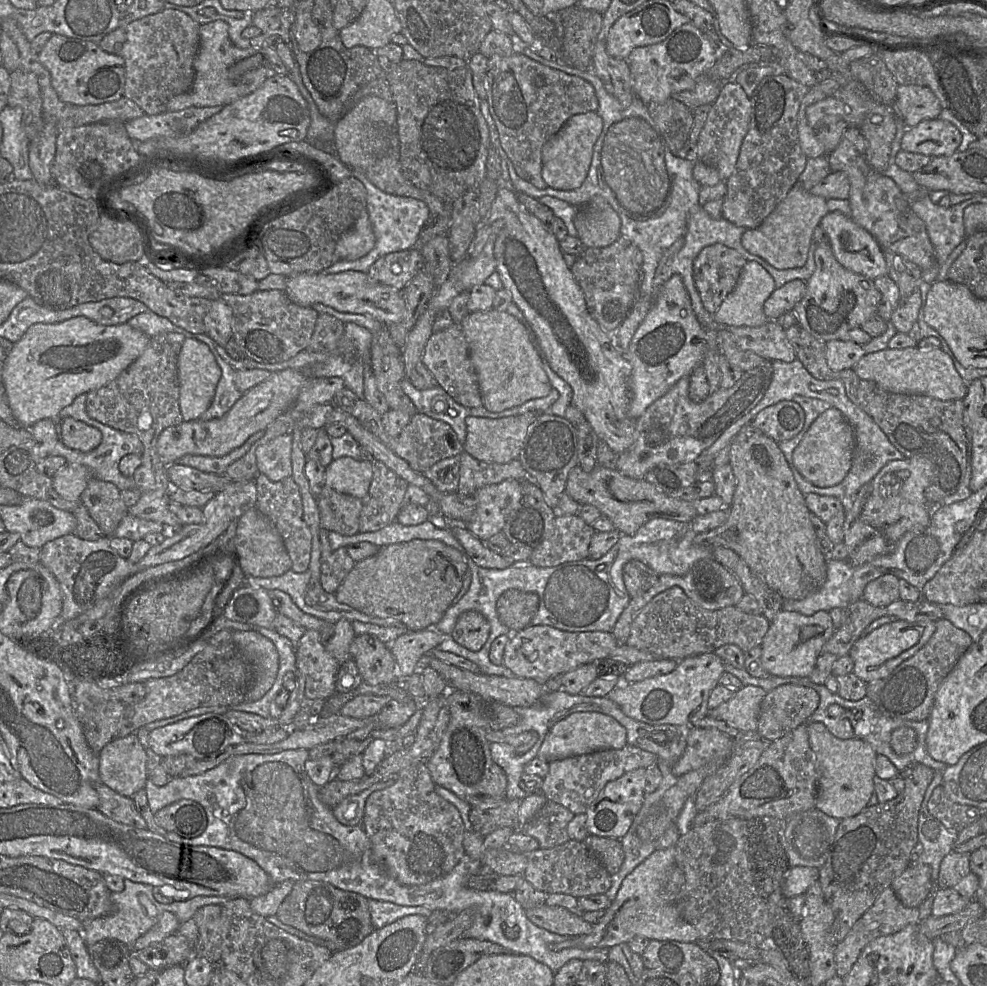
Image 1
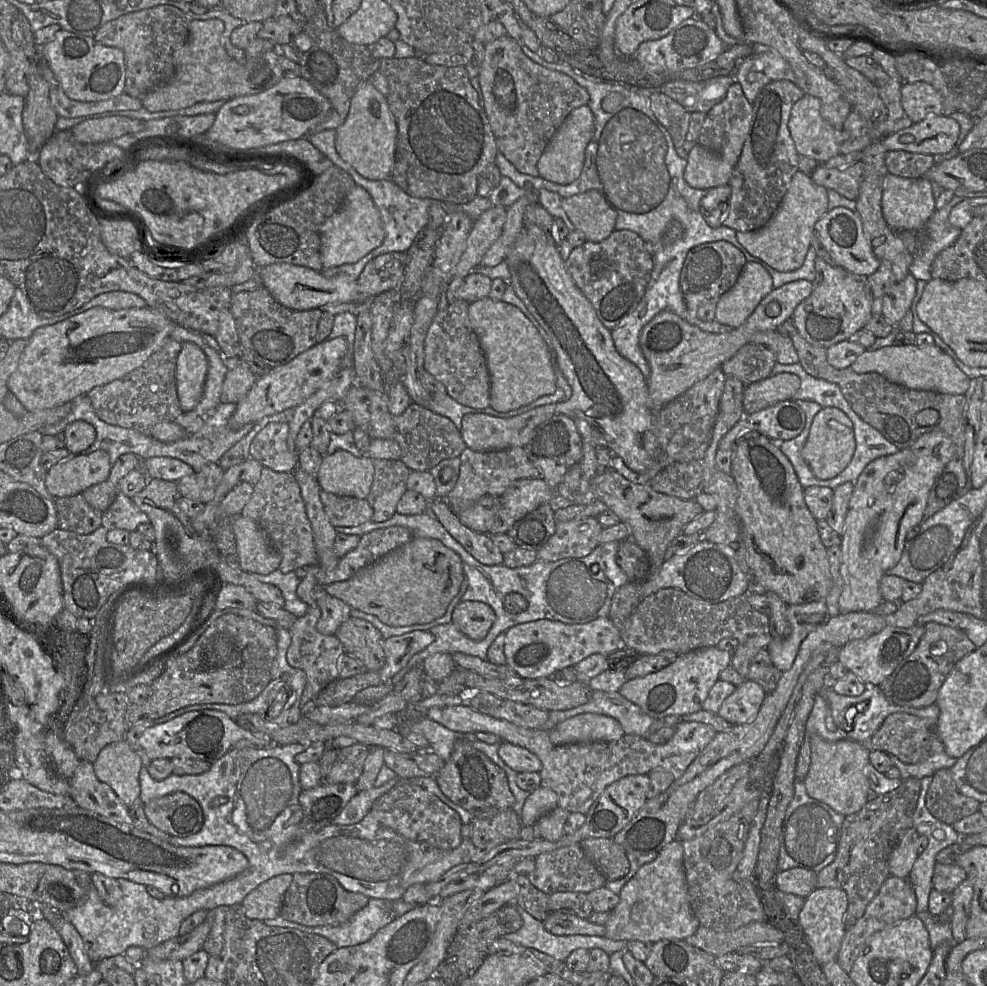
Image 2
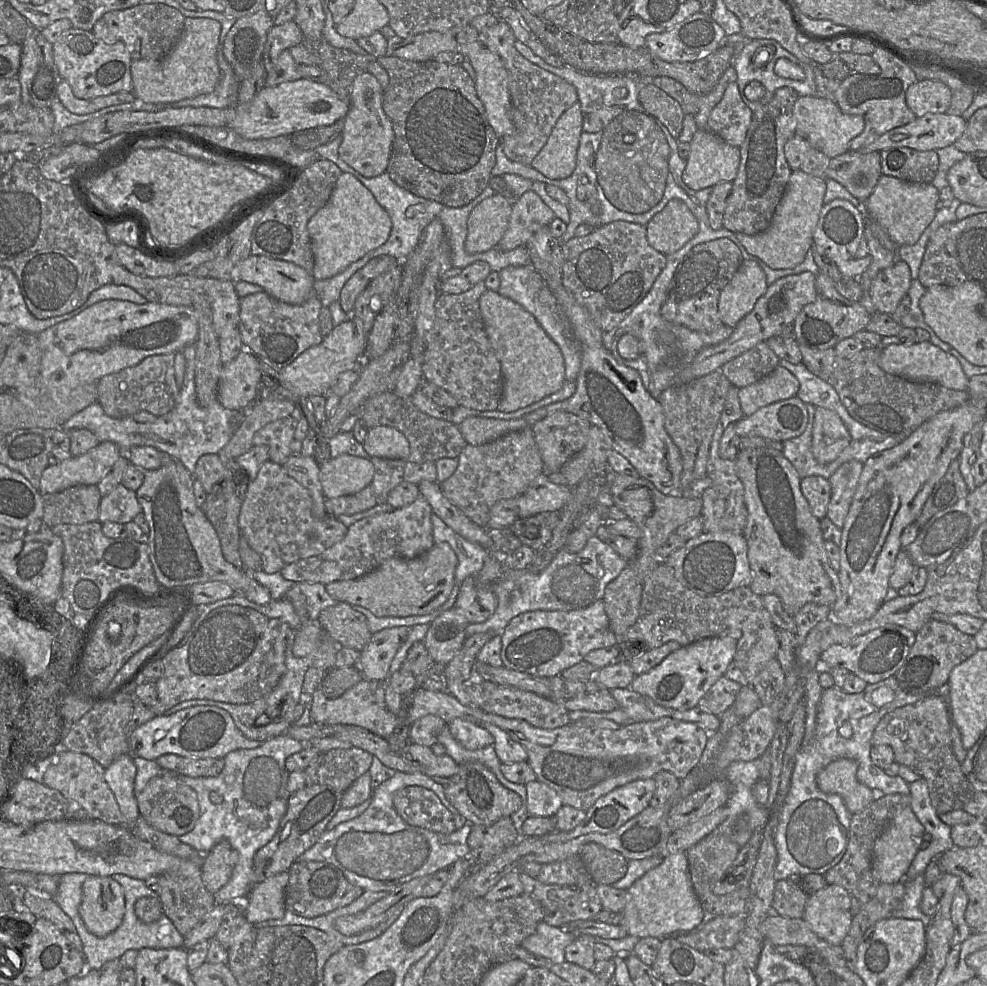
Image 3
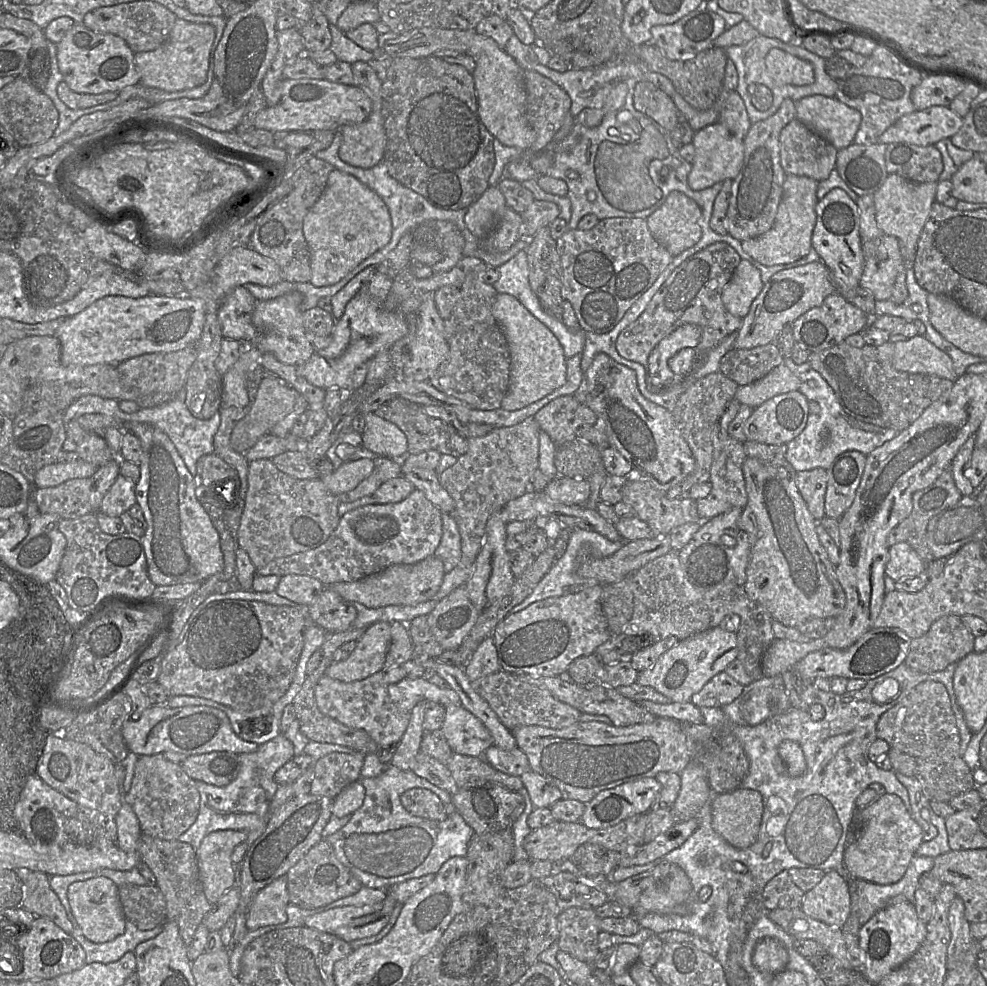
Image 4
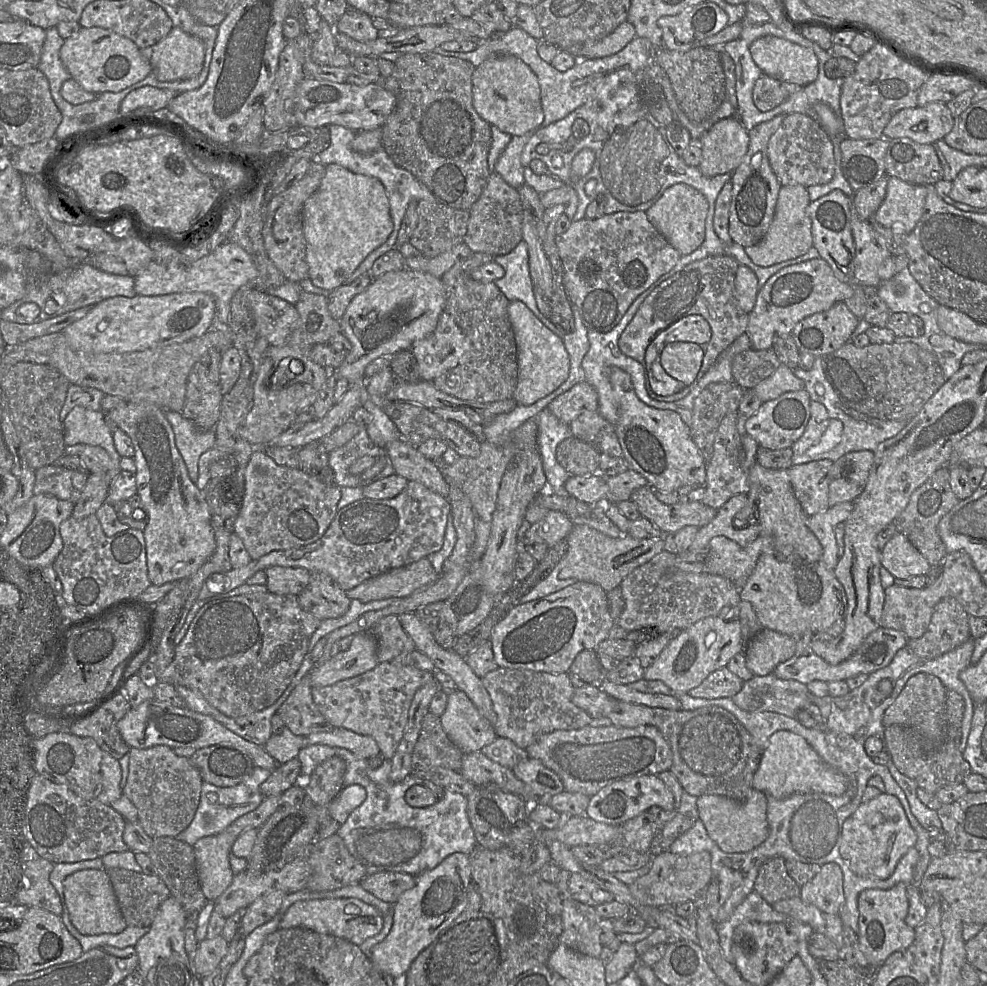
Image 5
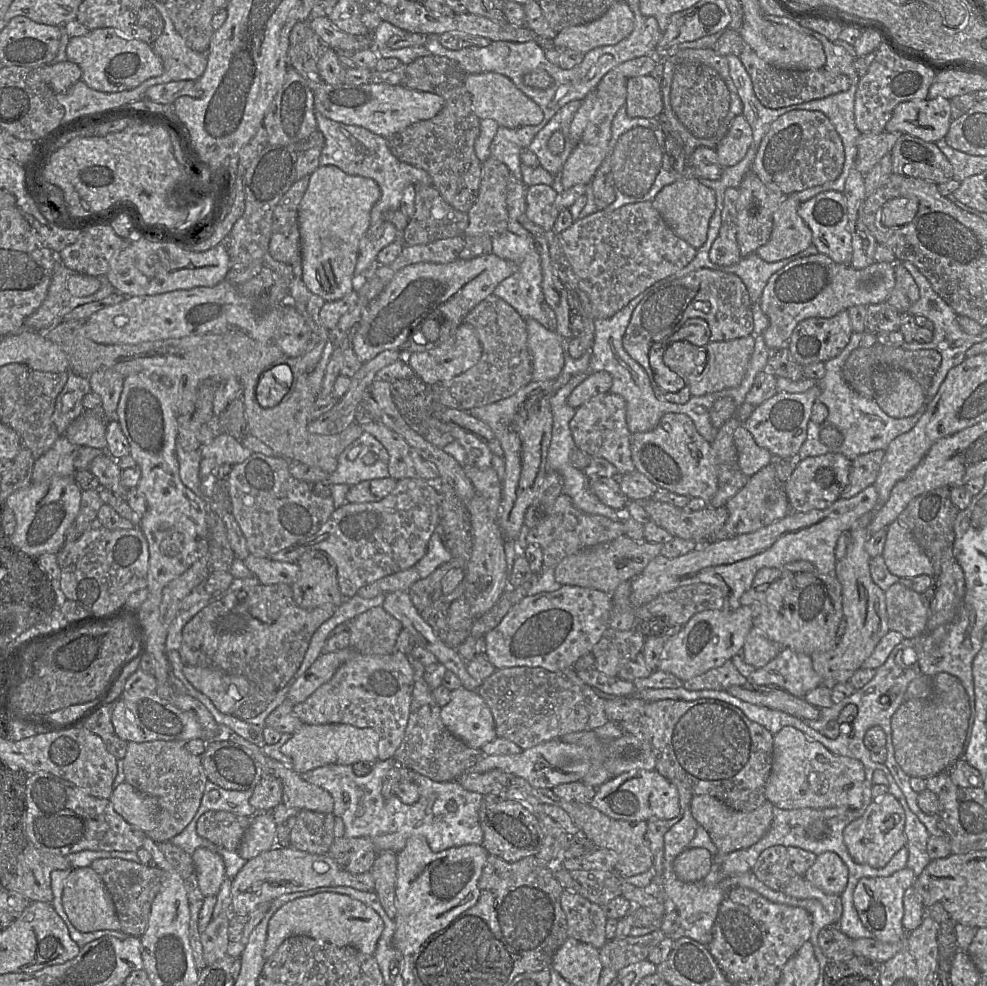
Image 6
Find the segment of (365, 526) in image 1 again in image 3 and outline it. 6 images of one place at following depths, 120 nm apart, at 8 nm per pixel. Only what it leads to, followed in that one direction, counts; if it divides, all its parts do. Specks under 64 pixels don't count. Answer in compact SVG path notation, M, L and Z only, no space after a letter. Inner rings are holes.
M373 457L372 463L372 490L377 504L385 504L390 491L403 481L406 460Z

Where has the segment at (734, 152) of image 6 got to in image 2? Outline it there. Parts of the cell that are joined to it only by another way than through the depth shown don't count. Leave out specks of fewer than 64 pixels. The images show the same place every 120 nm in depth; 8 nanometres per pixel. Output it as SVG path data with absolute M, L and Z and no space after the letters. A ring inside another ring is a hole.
M698 143L694 144L686 160L684 179L696 189L727 185L734 169L720 155Z

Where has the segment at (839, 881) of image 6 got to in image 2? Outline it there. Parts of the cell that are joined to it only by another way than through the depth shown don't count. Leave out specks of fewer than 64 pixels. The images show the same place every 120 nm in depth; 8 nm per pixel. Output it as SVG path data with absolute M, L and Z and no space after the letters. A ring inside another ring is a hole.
M815 888L805 898L804 906L799 914L798 924L811 946L814 957L821 966L837 958L846 933L844 917L847 908L847 894L839 888Z

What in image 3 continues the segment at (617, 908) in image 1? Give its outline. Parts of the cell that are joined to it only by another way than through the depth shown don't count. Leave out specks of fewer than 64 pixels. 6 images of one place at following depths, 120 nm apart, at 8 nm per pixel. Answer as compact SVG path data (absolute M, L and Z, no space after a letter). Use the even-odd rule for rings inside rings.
M686 852L669 854L663 862L636 880L627 890L627 903L620 925L628 935L639 938L674 937L701 924L704 911L695 894Z

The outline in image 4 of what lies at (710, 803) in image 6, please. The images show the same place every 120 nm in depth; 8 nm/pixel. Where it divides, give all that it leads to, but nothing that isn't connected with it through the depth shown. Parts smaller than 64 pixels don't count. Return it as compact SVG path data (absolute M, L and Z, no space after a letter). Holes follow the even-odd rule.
M739 787L732 792L712 796L711 811L713 830L732 847L746 849L757 841L764 811L763 797L758 791Z

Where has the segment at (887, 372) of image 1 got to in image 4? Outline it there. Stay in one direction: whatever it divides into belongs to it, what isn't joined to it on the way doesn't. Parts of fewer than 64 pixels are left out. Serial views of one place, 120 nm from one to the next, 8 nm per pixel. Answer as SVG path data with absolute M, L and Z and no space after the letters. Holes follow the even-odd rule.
M919 334L895 342L893 366L898 371L938 376L952 382L959 377L950 356Z

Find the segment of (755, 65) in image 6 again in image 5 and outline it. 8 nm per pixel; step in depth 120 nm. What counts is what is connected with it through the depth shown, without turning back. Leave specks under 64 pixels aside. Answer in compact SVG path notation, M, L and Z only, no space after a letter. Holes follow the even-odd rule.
M763 73L755 83L752 98L755 106L760 111L766 112L780 105L803 87L774 79Z

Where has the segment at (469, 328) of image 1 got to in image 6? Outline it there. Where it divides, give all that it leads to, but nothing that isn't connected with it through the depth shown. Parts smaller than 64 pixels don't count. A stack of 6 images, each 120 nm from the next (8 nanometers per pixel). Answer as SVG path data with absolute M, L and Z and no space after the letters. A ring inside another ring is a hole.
M533 318L526 319L528 348L533 359L533 381L553 381L565 364L565 341Z

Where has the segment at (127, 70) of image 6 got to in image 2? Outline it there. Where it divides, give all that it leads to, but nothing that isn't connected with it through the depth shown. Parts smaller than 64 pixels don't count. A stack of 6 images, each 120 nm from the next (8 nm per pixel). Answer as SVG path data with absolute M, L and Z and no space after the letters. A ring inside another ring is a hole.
M59 30L52 41L42 47L41 57L47 62L65 94L72 100L95 102L119 96L124 92L126 65L124 52L105 46L92 37Z

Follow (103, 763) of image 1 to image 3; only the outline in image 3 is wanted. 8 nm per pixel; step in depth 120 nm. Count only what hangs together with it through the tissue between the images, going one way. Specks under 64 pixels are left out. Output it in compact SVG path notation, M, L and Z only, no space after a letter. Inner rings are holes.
M130 753L121 755L105 768L104 772L104 778L115 795L127 828L132 826L140 815L134 793L137 769L133 757Z

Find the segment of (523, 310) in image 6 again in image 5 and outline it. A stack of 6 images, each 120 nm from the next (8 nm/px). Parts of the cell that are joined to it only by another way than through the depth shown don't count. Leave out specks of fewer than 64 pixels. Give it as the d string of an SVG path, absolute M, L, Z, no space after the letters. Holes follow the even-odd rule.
M521 240L511 252L495 256L493 260L505 270L504 277L494 281L504 296L509 301L522 301L547 328L563 339L565 333L538 309L530 275L527 243Z

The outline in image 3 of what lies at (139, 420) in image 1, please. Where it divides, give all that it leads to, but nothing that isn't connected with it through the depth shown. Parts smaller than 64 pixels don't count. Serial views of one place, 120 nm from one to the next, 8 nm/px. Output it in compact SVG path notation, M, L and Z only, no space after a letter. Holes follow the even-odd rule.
M176 353L146 357L139 364L106 375L97 381L97 401L104 412L116 419L147 411L159 417L169 413L177 403L179 387L175 378Z

